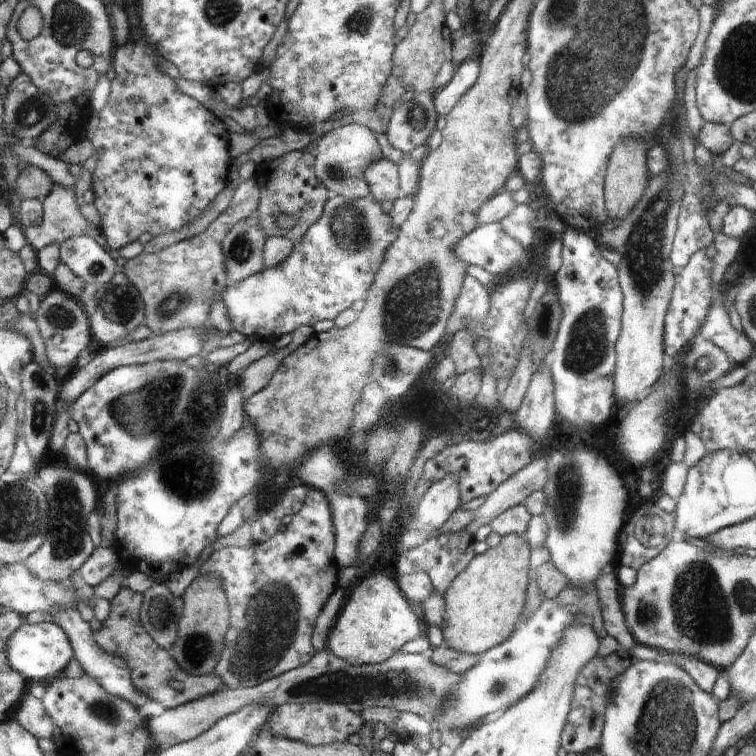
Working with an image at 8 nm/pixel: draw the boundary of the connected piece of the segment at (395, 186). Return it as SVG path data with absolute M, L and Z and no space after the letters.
M381 155L378 160L364 166L364 182L373 198L382 202L394 202L400 196L398 164Z

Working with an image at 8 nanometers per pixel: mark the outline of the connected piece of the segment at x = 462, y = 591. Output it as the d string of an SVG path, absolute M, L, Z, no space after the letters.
M510 534L503 536L498 546L474 555L446 590L446 614L444 628L441 628L444 646L477 656L506 640L518 622L520 608L526 600L531 553L532 548L524 536Z

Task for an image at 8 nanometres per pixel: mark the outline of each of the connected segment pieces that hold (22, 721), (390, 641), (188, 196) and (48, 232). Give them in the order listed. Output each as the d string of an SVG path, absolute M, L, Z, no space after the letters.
M28 695L26 700L18 706L18 710L15 710L15 713L18 724L33 733L38 740L40 738L52 739L54 736L56 728L45 711L41 699Z
M370 573L354 586L327 640L327 648L348 664L378 664L394 656L406 642L422 638L419 618L412 612L396 579Z
M130 29L128 42L118 46L114 52L114 80L108 104L97 112L96 132L91 132L92 146L96 148L96 170L92 175L91 190L94 205L102 217L101 232L110 248L120 249L135 242L144 232L153 237L168 232L180 232L180 228L196 220L214 198L226 188L228 168L232 158L228 154L228 130L216 115L206 110L202 104L178 90L174 80L156 68L154 52L146 48L144 42L132 42L136 30Z
M54 185L50 194L45 196L42 202L43 211L41 223L38 224L38 226L30 226L30 228L23 229L27 244L30 244L34 251L37 252L41 248L44 248L44 246L50 246L50 244L61 245L62 242L68 238L88 234L91 223L80 213L72 186L71 188L62 188L62 186Z

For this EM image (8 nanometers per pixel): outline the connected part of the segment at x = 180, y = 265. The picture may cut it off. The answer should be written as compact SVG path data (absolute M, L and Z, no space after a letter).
M255 177L239 181L228 206L214 219L214 222L210 222L204 232L192 238L178 241L159 252L147 253L143 251L138 256L127 260L122 271L138 289L142 297L146 308L144 324L148 326L152 334L161 335L180 329L203 327L208 323L212 302L218 296L222 298L224 288L226 288L226 284L229 284L229 281L226 280L226 274L224 274L226 264L224 264L224 254L222 254L222 240L236 223L256 214L261 194L261 189L258 187Z

